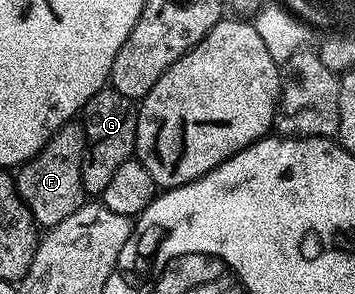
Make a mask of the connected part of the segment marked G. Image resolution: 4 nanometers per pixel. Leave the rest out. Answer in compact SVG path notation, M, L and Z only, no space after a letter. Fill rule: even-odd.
M113 86L101 88L80 113L80 123L86 135L86 153L82 156L82 185L87 197L101 197L102 191L116 174L116 166L135 155L136 122L138 110L135 101L120 94Z

